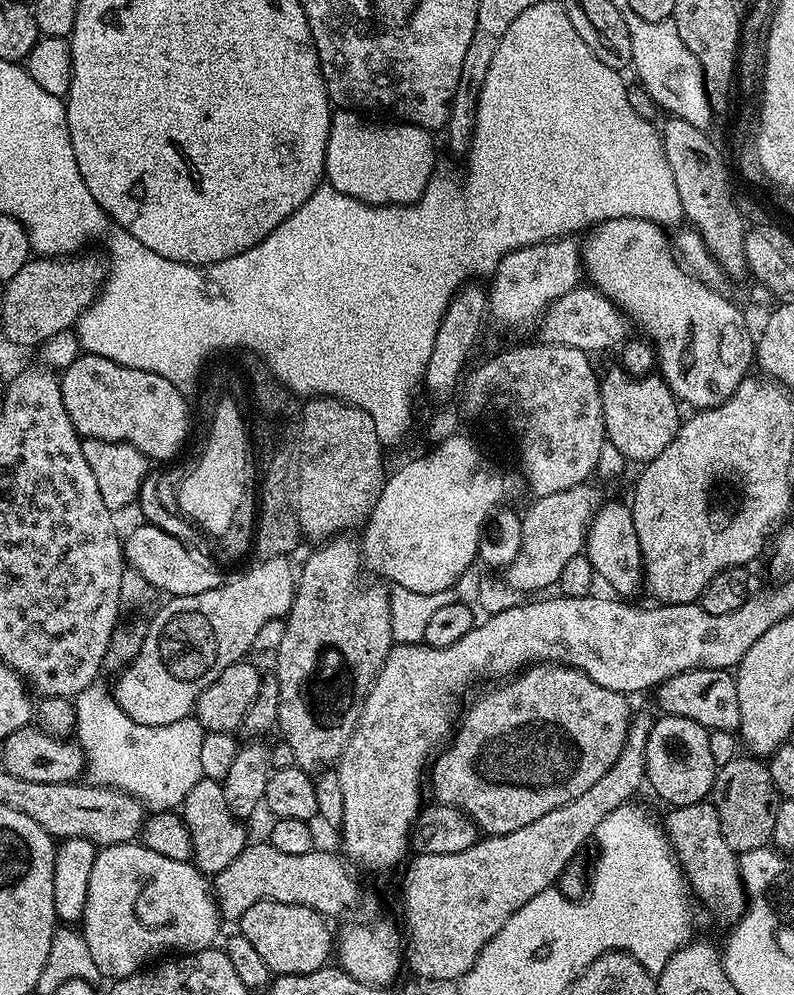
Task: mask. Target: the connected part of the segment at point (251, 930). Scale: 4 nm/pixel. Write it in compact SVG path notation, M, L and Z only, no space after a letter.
M263 900L246 914L242 914L238 921L239 935L250 938L254 950L262 962L276 976L286 974L310 974L314 970L325 967L329 963L328 955L334 952L334 932L328 929L329 921L321 912L315 912L310 906L301 904L287 904L286 902L274 902Z

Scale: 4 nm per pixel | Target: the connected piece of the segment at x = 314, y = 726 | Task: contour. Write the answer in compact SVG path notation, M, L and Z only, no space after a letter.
M348 534L331 537L323 541L319 546L316 546L316 549L305 558L304 569L299 569L298 572L296 597L292 600L292 609L289 610L284 620L285 633L282 644L274 651L274 658L276 658L274 674L278 678L278 732L284 735L281 736L283 743L288 744L290 750L294 750L293 757L296 759L295 767L301 768L309 774L319 774L331 769L339 761L340 755L346 750L346 746L358 726L358 718L362 714L362 706L370 694L372 684L376 681L376 675L384 668L386 658L390 654L390 650L394 647L392 627L390 626L389 589L379 579L369 575L366 571L365 561L362 559L361 541L359 539L351 540L350 537L351 535Z

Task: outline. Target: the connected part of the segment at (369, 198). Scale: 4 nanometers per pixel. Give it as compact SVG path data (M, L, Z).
M355 110L333 111L330 122L330 134L326 142L326 162L324 174L327 183L334 190L346 194L363 204L383 206L386 204L413 204L424 193L432 181L436 168L436 144L432 141L433 133L426 128L403 122L384 122L388 124L371 124Z

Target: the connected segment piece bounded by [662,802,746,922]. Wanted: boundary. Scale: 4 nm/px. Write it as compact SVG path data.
M701 802L672 808L669 813L662 820L662 827L668 833L668 841L671 842L676 859L680 862L680 870L690 885L691 895L727 922L739 920L746 907L740 861L737 853L726 846L726 838L722 838L722 822L718 822L718 810L710 802Z

